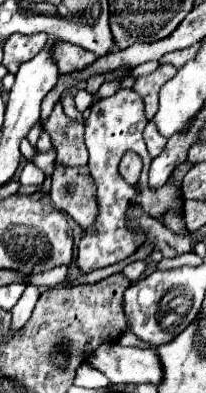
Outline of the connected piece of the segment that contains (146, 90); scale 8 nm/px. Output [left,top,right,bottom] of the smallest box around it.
[133,64,177,120]

